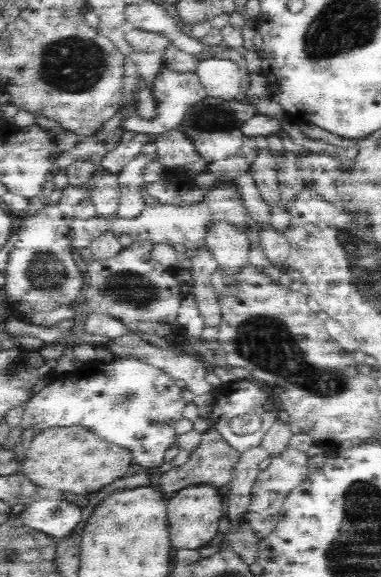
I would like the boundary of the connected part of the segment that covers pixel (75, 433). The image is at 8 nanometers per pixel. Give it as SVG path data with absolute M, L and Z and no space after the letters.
M84 426L53 427L35 435L30 448L20 460L22 473L36 486L52 487L60 491L70 491L76 495L86 495L102 489L104 485L130 473L135 467L131 454L122 447L110 444L97 437Z

